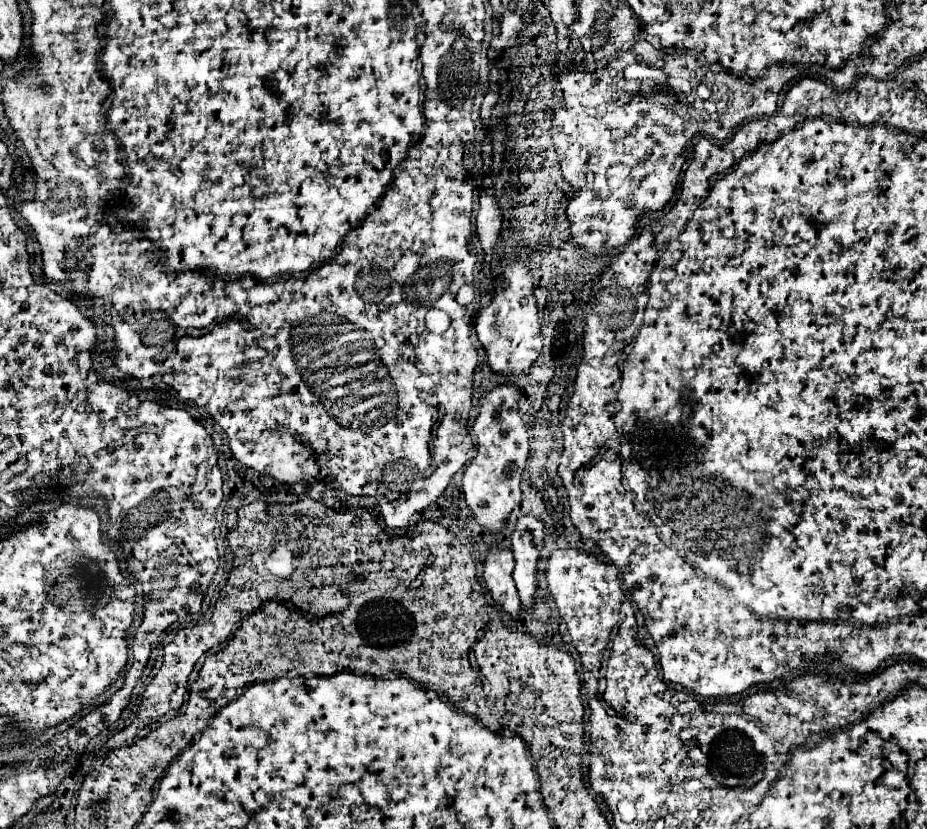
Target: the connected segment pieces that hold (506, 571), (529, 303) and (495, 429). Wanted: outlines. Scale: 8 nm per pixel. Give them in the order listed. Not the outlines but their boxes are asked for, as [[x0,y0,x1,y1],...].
[[484,549,522,621],[476,263,542,375],[462,383,528,533]]

